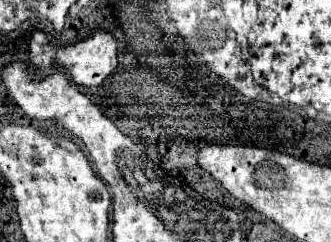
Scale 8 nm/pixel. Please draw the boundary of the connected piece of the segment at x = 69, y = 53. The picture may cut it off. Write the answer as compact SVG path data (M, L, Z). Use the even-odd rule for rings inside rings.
M95 28L95 30L91 30L91 34L85 40L79 40L79 42L67 44L67 46L55 46L47 40L45 32L35 30L31 36L31 42L29 42L29 62L43 72L51 70L51 66L53 68L61 66L69 72L69 76L75 84L99 86L117 66L117 40L111 32L107 32L103 28Z

